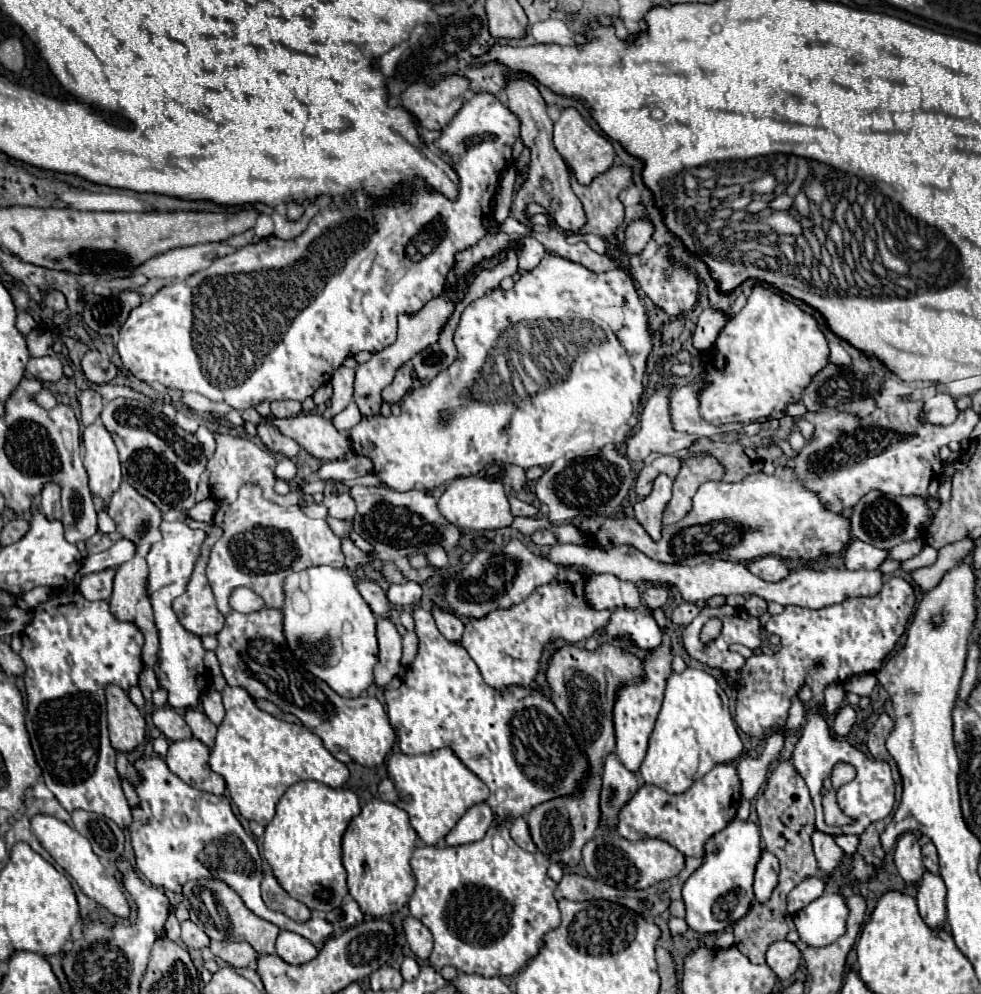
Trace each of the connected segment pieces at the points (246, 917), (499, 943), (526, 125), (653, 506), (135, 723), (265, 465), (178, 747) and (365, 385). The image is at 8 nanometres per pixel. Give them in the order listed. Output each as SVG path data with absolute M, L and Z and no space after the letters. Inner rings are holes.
M200 878L186 882L182 888L184 900L188 900L190 908L190 920L200 926L212 940L230 940L230 942L248 942L258 954L274 954L274 942L278 938L278 928L262 918L258 918L254 912L250 912L242 898L222 880L210 880Z
M490 826L486 836L478 842L472 842L472 844L464 844L464 846L426 846L426 844L420 844L414 854L412 854L412 860L410 860L410 866L412 866L412 874L414 874L414 880L416 880L416 888L408 900L408 908L410 908L410 914L414 918L418 918L424 926L428 926L428 930L432 932L434 936L434 948L430 952L430 966L434 968L444 968L444 966L456 966L460 972L464 974L480 974L480 976L498 976L498 978L506 978L506 976L512 976L514 972L518 972L528 960L532 960L542 944L544 944L544 934L550 932L550 930L556 930L560 926L560 914L558 914L558 906L556 906L556 900L554 900L554 888L556 888L556 882L552 882L546 874L548 870L548 864L550 860L546 858L546 854L542 852L526 852L522 850L508 834L508 830L504 826ZM502 840L504 842L504 848L498 850L496 842Z
M506 74L506 80L508 80L508 86L506 86L508 106L510 106L510 110L514 110L514 114L518 114L518 118L522 118L520 136L522 136L524 144L530 146L530 150L532 150L530 174L528 174L528 180L518 190L518 194L514 196L512 218L522 220L524 206L528 206L530 202L536 202L536 204L544 206L554 216L554 220L556 220L556 224L560 228L578 230L578 228L582 228L586 224L586 214L584 214L582 204L578 202L576 194L572 192L570 178L568 178L568 168L562 162L560 154L554 150L554 144L552 144L552 120L548 118L546 102L544 102L542 94L538 92L538 88L534 86L532 80L516 78L516 76L510 76L510 74Z
M664 474L654 480L654 490L648 498L634 504L636 520L642 524L642 528L648 532L648 536L658 542L662 534L662 512L672 498L672 482Z
M110 684L106 688L106 708L108 708L108 728L110 728L110 742L116 752L132 752L136 746L144 742L144 716L140 710L130 702L128 694Z
M214 434L216 438L216 450L208 462L208 486L212 492L212 498L220 504L220 506L228 506L238 498L238 490L244 484L258 484L262 488L263 497L269 499L270 502L276 502L280 506L292 506L298 504L300 498L292 498L292 494L280 496L274 492L274 484L276 484L276 476L274 476L274 468L276 468L276 460L272 458L272 453L264 446L258 446L252 440L246 438L238 438L238 436L230 436L230 434ZM270 478L270 485L265 483Z
M196 738L180 740L170 744L166 764L186 784L222 796L226 792L226 784L222 776L208 770L208 754L210 754L208 746L204 746L200 740Z
M440 294L438 298L430 300L418 314L414 316L398 316L398 340L388 346L386 350L374 354L366 364L358 366L356 370L356 384L354 384L354 402L360 408L362 416L378 416L380 414L380 390L384 386L388 386L396 374L396 370L408 362L410 358L414 358L414 354L422 352L426 346L434 344L434 338L438 338L438 330L442 330L442 322L446 322L446 318L450 316L450 310L454 310L454 300L462 298L462 294Z

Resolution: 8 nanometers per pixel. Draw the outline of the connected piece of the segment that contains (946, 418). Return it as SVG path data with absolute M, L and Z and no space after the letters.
M938 392L934 398L928 398L924 402L924 418L928 422L946 426L946 424L954 422L956 416L958 416L958 408L956 408L954 398L950 394Z

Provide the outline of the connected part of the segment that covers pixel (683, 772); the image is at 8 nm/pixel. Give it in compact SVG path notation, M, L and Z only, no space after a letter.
M700 668L672 672L666 680L664 702L650 736L648 754L640 766L644 782L660 786L670 794L682 794L716 764L732 762L740 754L742 742L720 684Z

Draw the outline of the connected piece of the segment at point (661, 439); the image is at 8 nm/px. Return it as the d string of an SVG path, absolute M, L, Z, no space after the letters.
M660 386L648 398L640 416L640 428L628 438L626 454L632 462L644 462L650 454L680 454L696 440L696 436L672 428L668 390L668 386Z

